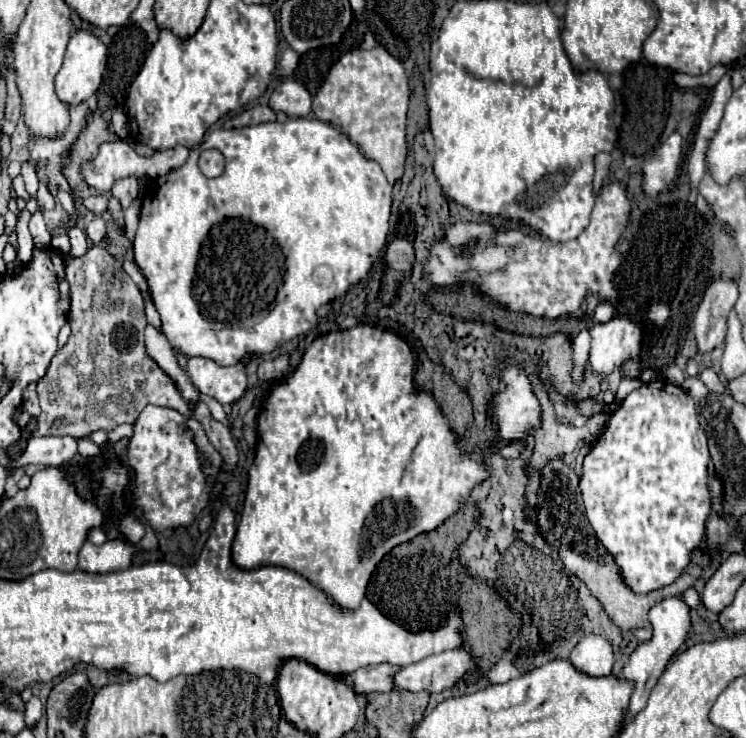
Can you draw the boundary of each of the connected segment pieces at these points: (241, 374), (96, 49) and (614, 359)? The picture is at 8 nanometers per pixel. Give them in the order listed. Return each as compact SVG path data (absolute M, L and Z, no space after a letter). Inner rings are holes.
M189 358L187 374L199 392L217 398L221 404L237 402L247 390L245 366L241 362L223 368L207 358Z
M77 30L67 44L63 66L55 78L55 90L59 100L63 100L65 104L81 104L87 98L91 98L101 86L105 68L107 68L107 46L91 32Z
M613 318L607 324L597 324L589 334L589 364L597 374L611 374L621 368L623 362L637 358L641 352L643 330L629 318Z

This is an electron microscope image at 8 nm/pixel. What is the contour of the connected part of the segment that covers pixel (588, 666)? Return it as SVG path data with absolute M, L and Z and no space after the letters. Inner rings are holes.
M589 634L573 648L569 662L587 676L609 676L613 668L611 644L601 636Z

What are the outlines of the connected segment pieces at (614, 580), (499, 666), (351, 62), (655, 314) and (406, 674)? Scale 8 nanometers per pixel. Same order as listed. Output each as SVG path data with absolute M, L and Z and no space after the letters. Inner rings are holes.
M559 458L549 460L549 464L545 464L541 468L541 494L543 494L543 498L539 498L537 508L535 508L539 534L547 540L549 546L555 546L559 550L559 558L565 564L565 568L587 584L591 594L601 602L607 616L621 630L635 630L635 628L649 626L647 612L651 606L655 606L663 598L681 596L689 586L693 586L695 578L689 574L681 574L669 586L663 586L663 588L649 592L649 594L635 594L623 582L615 560L603 548L601 548L601 552L597 552L595 532L593 532L593 528L585 516L585 508L583 508L583 498L581 498L581 490L579 490L579 476L563 460L559 460Z
M505 657L501 658L486 675L490 684L504 684L519 676L521 672Z
M383 46L373 50L349 50L329 70L323 86L313 98L313 114L331 126L337 126L359 150L379 162L387 180L395 184L403 174L407 156L405 122L409 108L409 80L397 58ZM383 56L383 58L361 58Z
M663 302L651 304L651 306L647 306L647 310L645 310L645 320L651 322L651 324L665 326L665 320L669 322L669 318L671 318L671 310L669 310L669 306L663 304Z
M445 650L441 654L425 656L415 664L403 666L393 676L393 686L407 692L443 692L445 688L455 686L463 674L467 674L467 670L475 670L475 662L467 650Z

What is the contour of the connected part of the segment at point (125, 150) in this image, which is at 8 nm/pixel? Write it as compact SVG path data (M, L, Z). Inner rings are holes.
M119 140L119 142L105 142L101 148L99 148L99 154L97 158L89 160L83 168L83 176L87 180L87 184L91 188L97 188L97 190L111 190L111 186L121 180L121 178L127 178L127 176L135 176L135 178L143 178L143 176L149 176L149 178L157 178L157 176L165 176L167 172L179 168L185 164L189 156L189 150L185 146L175 146L175 148L169 148L167 152L155 152L151 158L143 158L139 156L129 144L127 140Z

